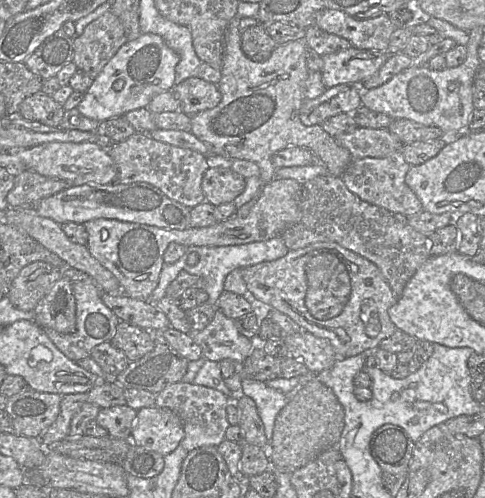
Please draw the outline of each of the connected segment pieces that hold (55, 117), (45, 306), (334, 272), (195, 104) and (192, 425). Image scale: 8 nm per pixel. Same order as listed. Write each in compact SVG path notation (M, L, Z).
M42 92L25 98L19 105L18 115L30 122L59 127L64 115L63 105Z
M61 277L34 310L34 321L42 328L69 334L76 329L76 302L72 281Z
M318 242L297 250L289 250L285 256L277 260L261 262L256 265L242 268L241 274L246 283L250 299L255 299L258 302L258 306L276 309L289 316L303 330L310 332L316 337L326 339L334 348L338 358L348 358L363 352L373 352L379 347L379 343L383 339L390 337L397 329L391 321L388 311L397 303L398 298L392 292L391 287L379 268L363 256L346 249L335 242Z
M197 76L175 84L171 92L180 103L181 111L190 116L212 109L221 101L217 85Z
M178 382L157 394L155 406L170 409L180 417L185 432L180 446L191 452L201 447L217 448L226 439L226 430L230 426L227 420L228 402L229 398L218 390L193 383Z

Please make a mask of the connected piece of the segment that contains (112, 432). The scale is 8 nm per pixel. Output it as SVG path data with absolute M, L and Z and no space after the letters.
M118 405L102 408L95 421L107 429L110 436L130 440L136 417L137 411L135 409L128 405Z

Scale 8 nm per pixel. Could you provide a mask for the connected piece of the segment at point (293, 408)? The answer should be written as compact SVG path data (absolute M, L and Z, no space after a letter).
M312 379L278 414L268 454L272 469L293 473L322 452L338 447L345 426L345 411L332 391L318 379Z

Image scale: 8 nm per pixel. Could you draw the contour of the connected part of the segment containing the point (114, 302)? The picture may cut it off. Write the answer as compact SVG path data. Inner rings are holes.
M101 293L103 303L120 321L141 327L152 333L161 333L170 326L167 316L153 303L127 295Z

